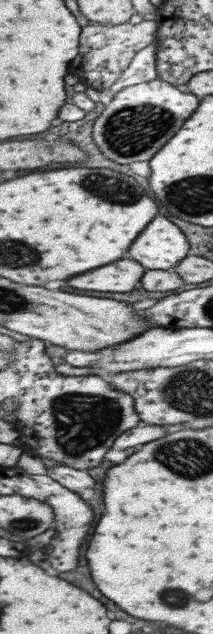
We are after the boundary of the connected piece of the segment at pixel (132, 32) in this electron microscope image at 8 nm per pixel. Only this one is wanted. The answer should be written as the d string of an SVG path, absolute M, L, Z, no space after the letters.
M154 19L136 25L131 25L129 22L120 25L87 24L83 27L80 37L80 56L76 61L72 61L70 73L77 76L86 87L106 89L114 85L127 71L139 51L154 43L158 33L159 21Z

